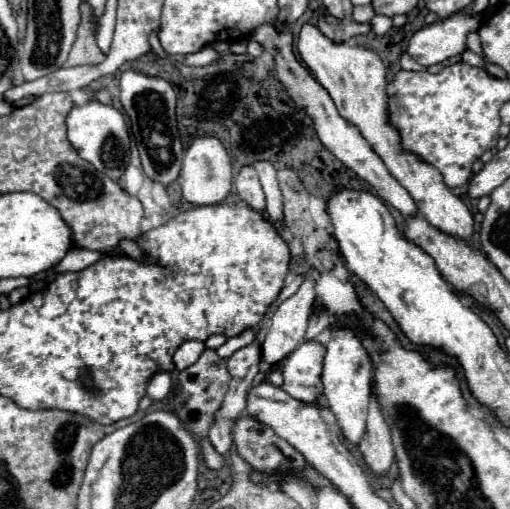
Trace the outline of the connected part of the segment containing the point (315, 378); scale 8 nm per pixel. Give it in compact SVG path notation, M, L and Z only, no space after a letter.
M306 340L284 362L282 388L302 402L316 402L322 394L322 360L324 346L318 340Z

